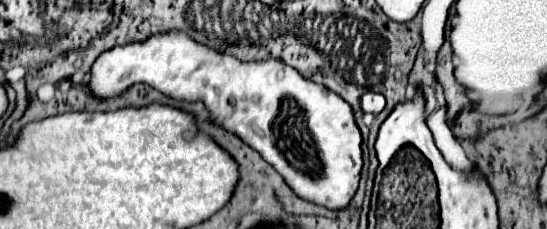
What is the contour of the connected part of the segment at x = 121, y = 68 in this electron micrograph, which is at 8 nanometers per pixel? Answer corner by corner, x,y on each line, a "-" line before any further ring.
172,31
162,35
152,35
150,41
130,43
124,47
114,47
102,53
92,69
90,81
86,89
94,93
94,97
110,99
120,97
134,83
144,83
164,93
166,97
178,101
204,101
210,117
222,129
242,137
246,145
262,155
266,163
270,163
286,181
286,185
300,197
310,203
322,205
332,211
342,211
350,205
352,197
358,191
360,171
362,171
362,135
354,121
352,107
338,95
334,95
324,85
314,85
310,79
302,77
296,69
284,65
278,59
266,59
260,63
242,63
230,55
216,55
206,45
196,43
186,33

